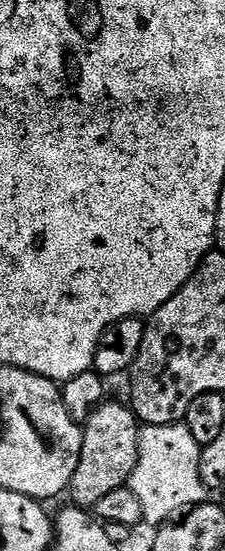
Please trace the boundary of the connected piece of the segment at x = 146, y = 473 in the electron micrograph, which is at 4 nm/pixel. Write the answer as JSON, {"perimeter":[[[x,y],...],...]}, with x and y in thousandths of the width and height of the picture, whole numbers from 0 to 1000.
{"perimeter":[[[822,770],[769,773],[636,771],[613,784],[613,833],[573,884],[622,906],[636,942],[653,949],[733,951],[849,918],[920,909],[916,880],[889,871],[898,811],[871,806]]]}

